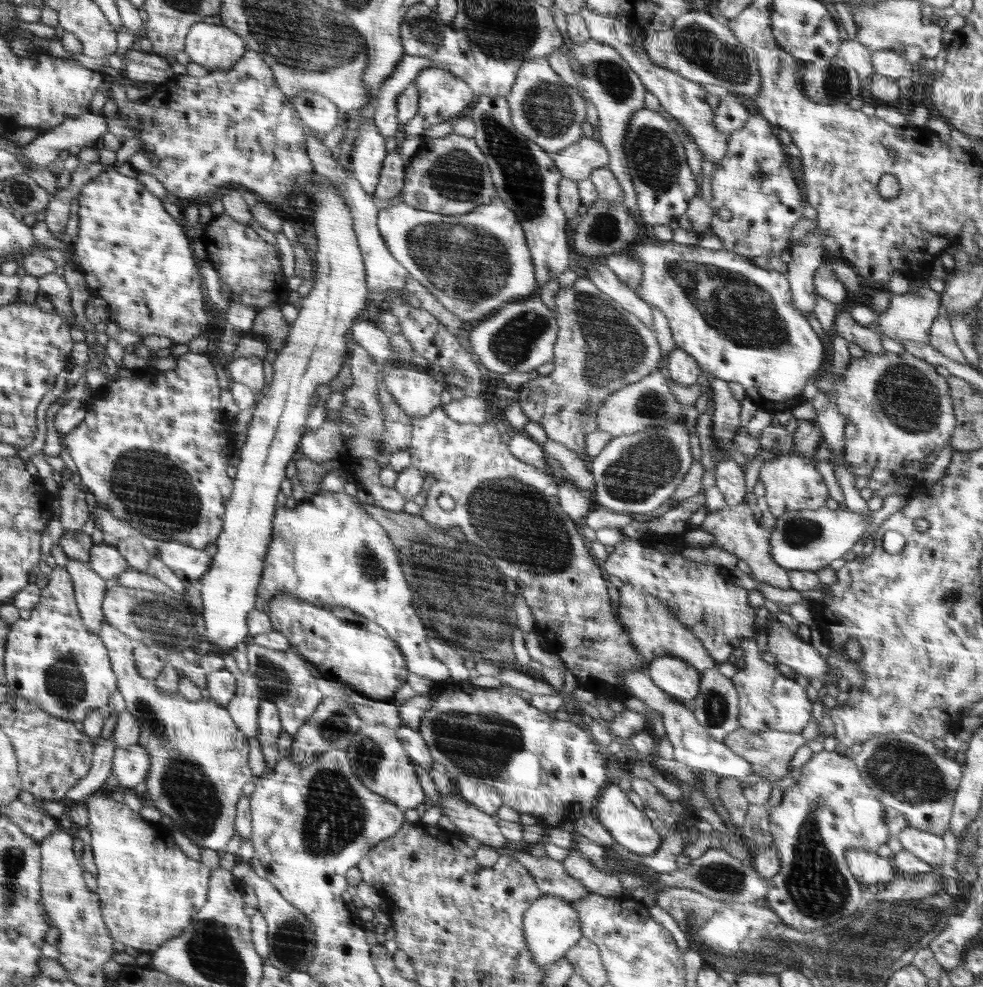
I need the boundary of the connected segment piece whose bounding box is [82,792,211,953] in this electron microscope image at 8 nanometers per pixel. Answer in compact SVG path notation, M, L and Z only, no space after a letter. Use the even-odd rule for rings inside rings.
M104 792L91 794L82 804L88 811L87 828L90 830L90 846L97 868L97 894L103 903L103 918L107 921L112 938L139 952L151 953L158 950L159 946L166 944L171 938L178 937L203 908L204 902L207 902L209 882L206 878L211 878L210 868L182 854L178 845L174 846L174 852L172 848L168 850L166 844L158 838L156 830L150 828L148 822L144 822L139 812L110 800L110 796L104 796Z

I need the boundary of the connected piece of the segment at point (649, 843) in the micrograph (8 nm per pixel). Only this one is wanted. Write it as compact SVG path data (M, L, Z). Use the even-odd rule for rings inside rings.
M610 779L604 785L604 789L595 800L593 812L599 817L600 822L606 827L612 838L630 852L642 856L652 854L660 846L662 838L654 830L652 821L640 808L628 800L627 793L618 787L616 781Z

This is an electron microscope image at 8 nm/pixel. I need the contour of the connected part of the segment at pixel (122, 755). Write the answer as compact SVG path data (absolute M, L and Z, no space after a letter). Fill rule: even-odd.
M138 743L126 748L116 748L112 761L111 774L118 779L122 790L134 789L150 772L148 751Z

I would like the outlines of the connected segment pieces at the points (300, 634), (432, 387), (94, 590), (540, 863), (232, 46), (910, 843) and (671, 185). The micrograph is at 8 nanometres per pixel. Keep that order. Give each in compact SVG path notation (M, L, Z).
M280 593L269 602L272 629L284 634L290 645L311 664L320 677L340 685L356 688L376 701L391 702L394 694L407 682L408 666L397 643L369 632L364 625L348 623L324 607L301 601L290 593Z
M394 367L382 369L380 377L383 387L409 418L422 419L442 405L440 393L447 384L428 369Z
M68 558L66 570L74 580L75 598L85 624L91 628L91 632L99 634L103 616L101 604L108 583L100 578L90 565L73 558Z
M521 851L507 853L532 875L541 896L556 895L570 902L578 901L582 896L588 896L587 888L579 880L572 878L560 861L548 856L535 857Z
M207 19L191 27L186 36L185 52L190 62L210 71L224 71L242 60L244 41L231 27L216 25Z
M907 826L898 834L897 838L904 849L920 860L933 866L943 863L945 846L941 836L913 826Z
M644 107L629 120L624 149L643 222L651 228L659 224L674 225L700 192L700 179L690 171L679 136L660 113Z

